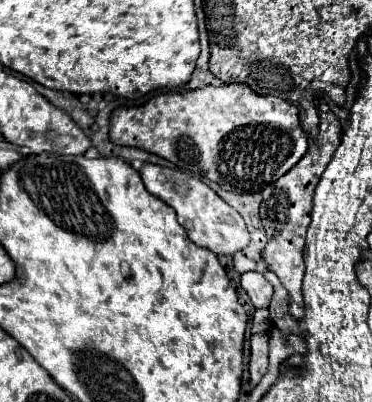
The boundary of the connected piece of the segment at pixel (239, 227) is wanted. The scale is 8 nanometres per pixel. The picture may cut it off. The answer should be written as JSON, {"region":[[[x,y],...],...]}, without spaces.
{"region":[[[150,163],[142,165],[140,175],[146,189],[176,211],[178,223],[186,229],[188,239],[194,245],[212,249],[212,253],[216,255],[234,255],[250,243],[250,233],[244,225],[244,219],[230,205],[226,205],[204,181],[190,177],[178,169],[150,165]]]}

